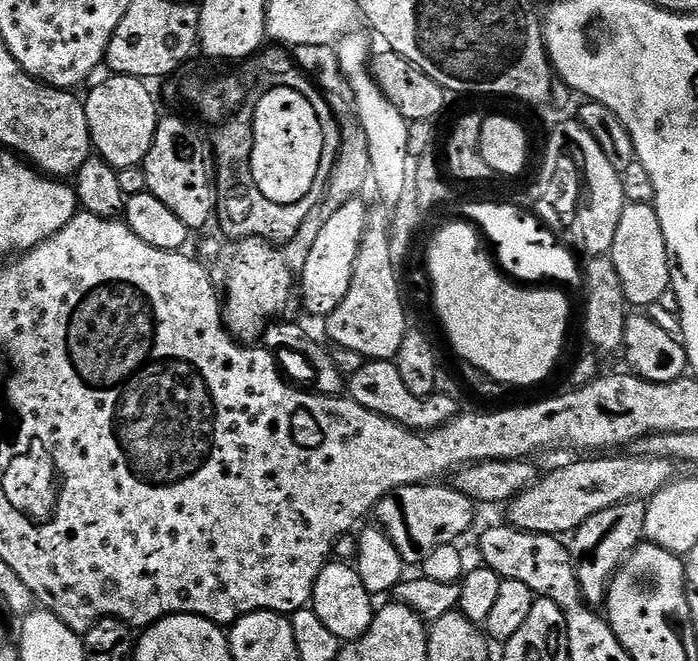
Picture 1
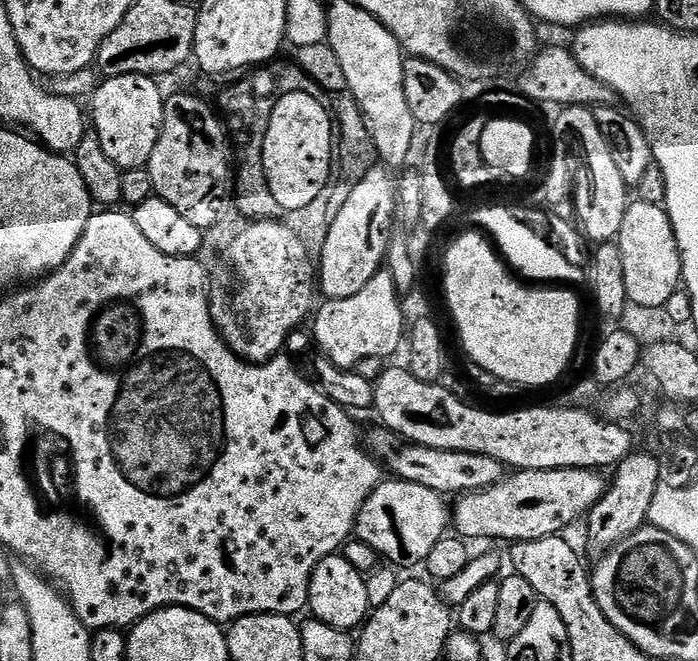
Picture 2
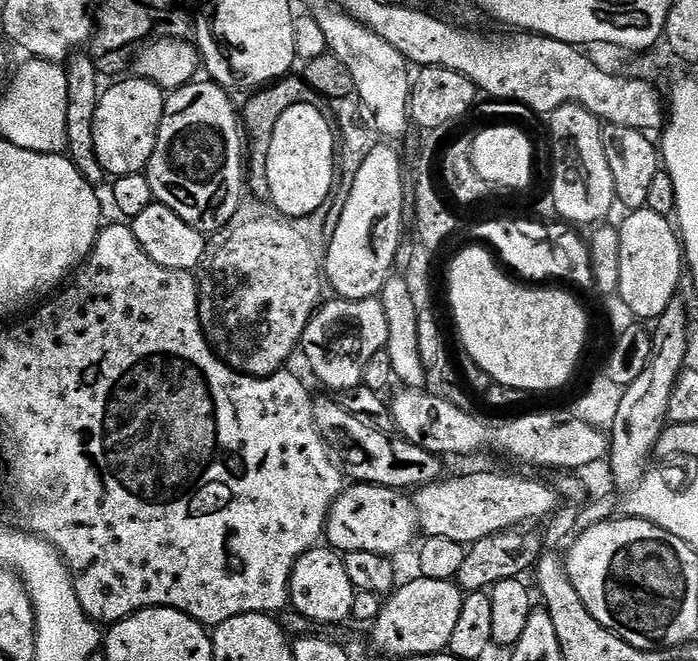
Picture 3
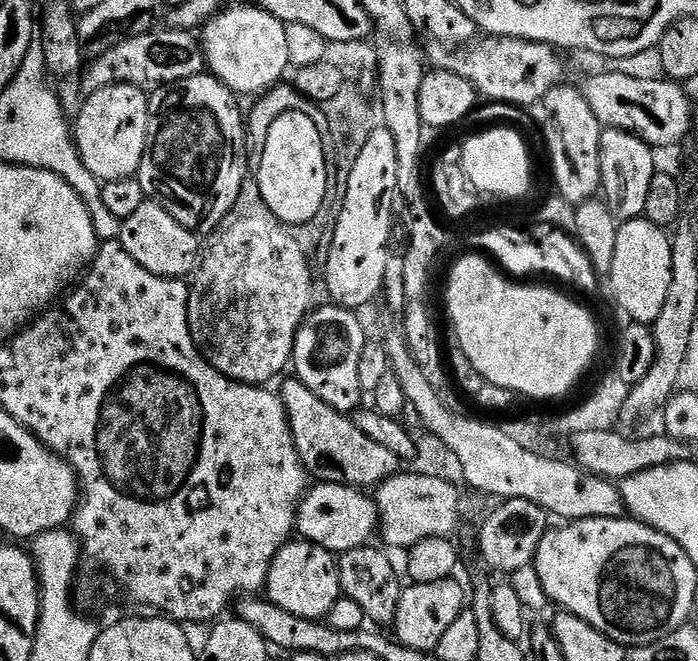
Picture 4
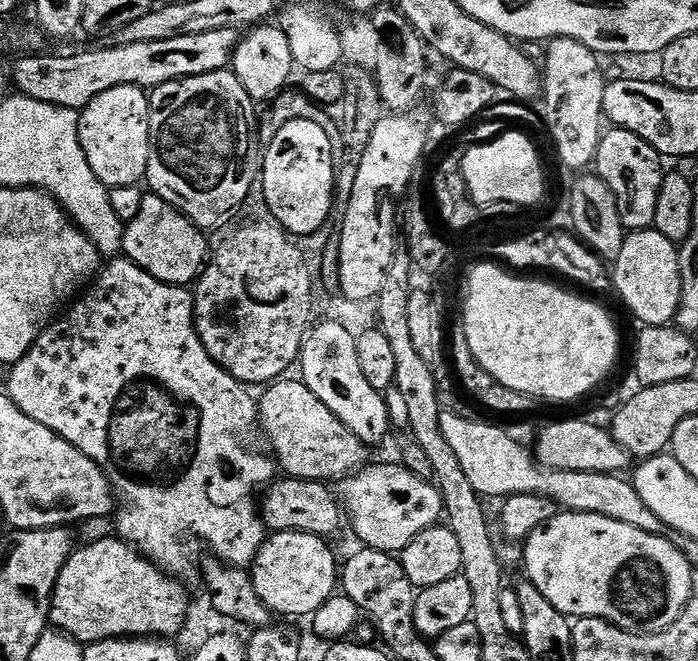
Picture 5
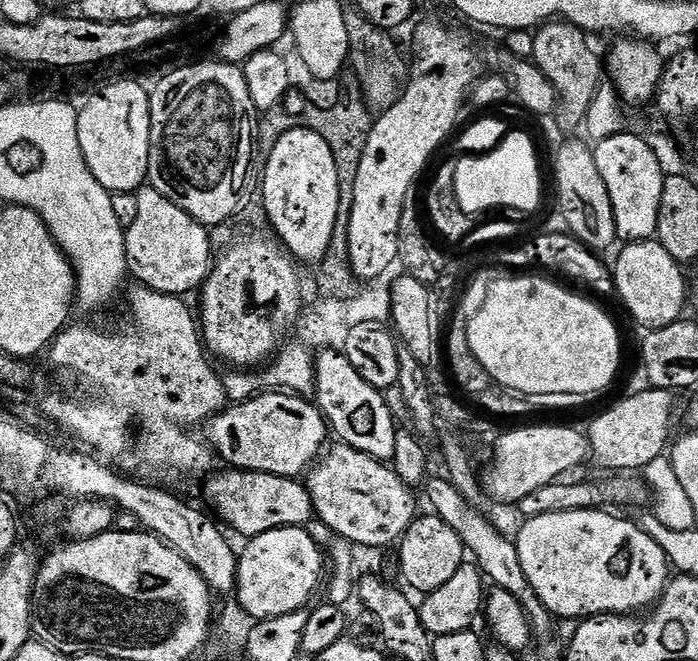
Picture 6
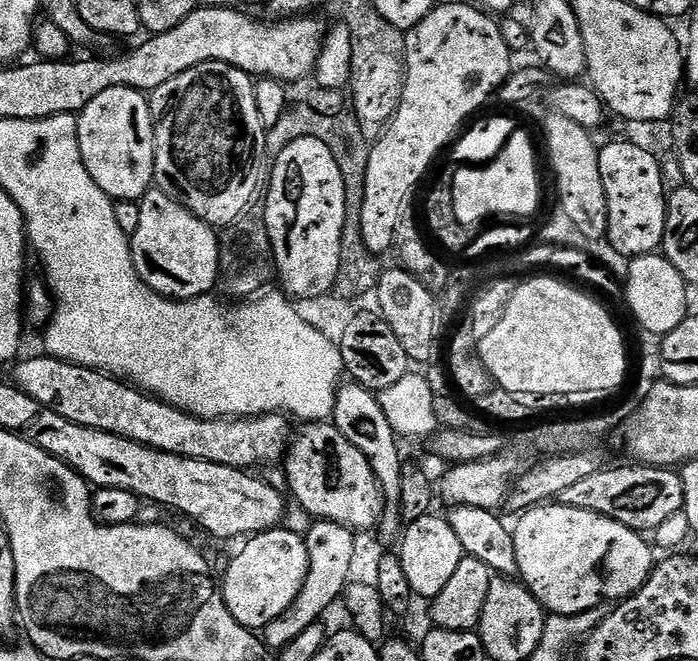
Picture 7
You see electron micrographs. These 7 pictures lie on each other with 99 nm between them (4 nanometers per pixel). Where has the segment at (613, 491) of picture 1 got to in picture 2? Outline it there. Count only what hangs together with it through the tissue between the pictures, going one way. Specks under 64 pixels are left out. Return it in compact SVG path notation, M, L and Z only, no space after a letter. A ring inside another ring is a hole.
M591 468L570 470L513 471L507 478L481 492L463 493L454 504L454 528L465 541L470 540L537 540L559 536L576 519L587 517L593 506L604 497L606 480Z

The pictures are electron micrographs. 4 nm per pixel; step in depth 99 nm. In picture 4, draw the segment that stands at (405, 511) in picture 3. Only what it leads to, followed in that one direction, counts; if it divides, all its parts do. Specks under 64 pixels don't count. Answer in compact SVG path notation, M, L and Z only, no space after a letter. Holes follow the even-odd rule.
M313 483L304 493L300 508L296 512L299 535L333 554L343 554L365 547L375 532L377 535L380 523L380 511L376 508L375 499L367 491L354 488L351 484Z

